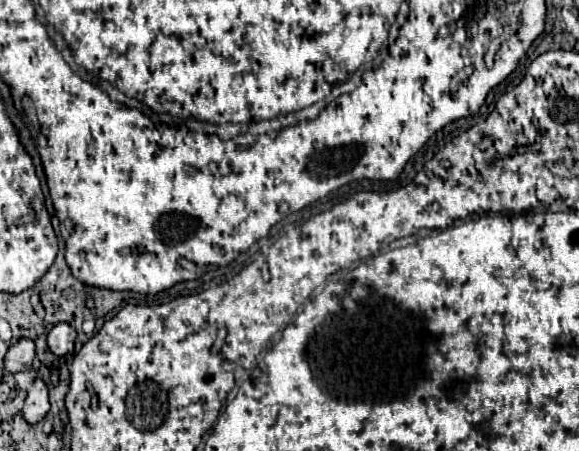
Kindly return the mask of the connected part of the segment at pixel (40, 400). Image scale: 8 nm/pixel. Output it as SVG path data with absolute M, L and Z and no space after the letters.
M35 380L33 388L27 392L25 398L25 408L23 408L23 418L29 424L37 424L41 422L49 412L49 394L47 394L47 386L43 380Z

